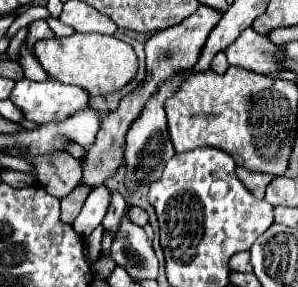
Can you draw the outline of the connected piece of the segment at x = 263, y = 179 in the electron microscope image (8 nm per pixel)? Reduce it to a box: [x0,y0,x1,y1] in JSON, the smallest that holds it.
[237,166,277,198]

